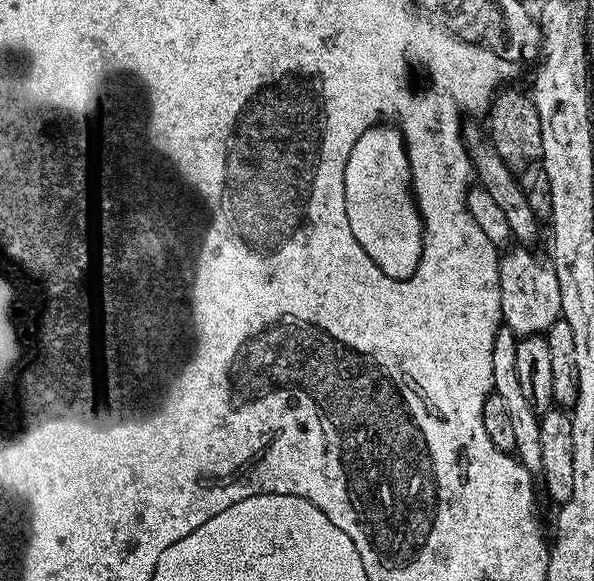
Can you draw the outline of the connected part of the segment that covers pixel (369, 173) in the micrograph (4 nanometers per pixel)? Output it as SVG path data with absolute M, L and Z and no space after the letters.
M394 125L368 128L355 141L343 169L346 215L351 234L388 278L409 281L422 257L423 216L414 203L412 168L406 139Z

